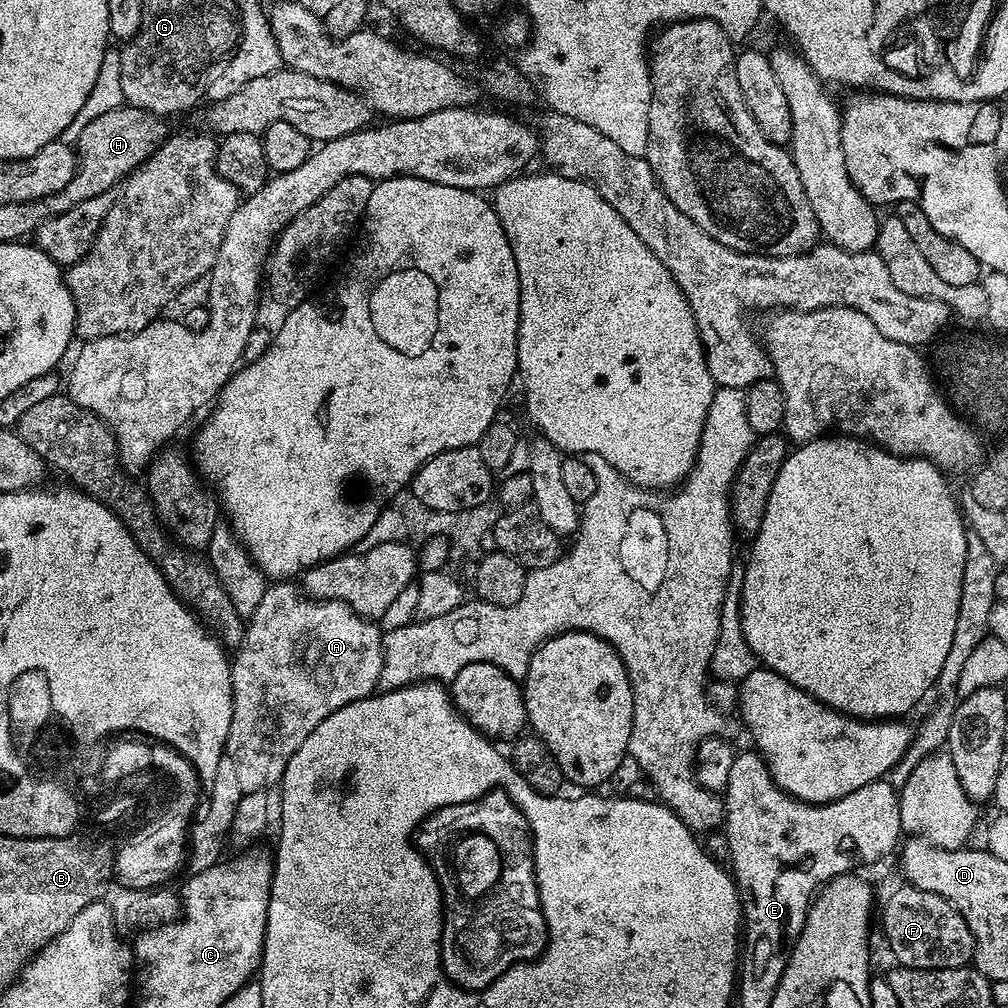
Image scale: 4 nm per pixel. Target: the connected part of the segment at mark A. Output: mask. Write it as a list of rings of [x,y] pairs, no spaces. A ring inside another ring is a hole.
[[[272,582],[262,594],[262,602],[258,602],[258,610],[254,610],[252,616],[247,617],[243,625],[244,637],[240,640],[239,648],[235,649],[231,657],[232,665],[232,717],[230,718],[230,734],[226,745],[226,754],[234,762],[234,770],[238,777],[238,786],[242,786],[244,792],[262,792],[279,785],[282,774],[286,770],[286,762],[296,755],[298,746],[306,742],[306,737],[314,734],[318,722],[326,722],[334,710],[342,710],[350,702],[367,700],[377,691],[380,682],[380,667],[382,666],[382,654],[384,653],[384,641],[381,629],[376,629],[371,619],[362,617],[357,612],[347,608],[337,600],[314,600],[302,594],[299,587],[292,582]]]

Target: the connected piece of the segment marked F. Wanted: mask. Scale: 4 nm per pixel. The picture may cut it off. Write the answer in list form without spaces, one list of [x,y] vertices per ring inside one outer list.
[[[905,883],[882,906],[884,936],[897,965],[922,970],[962,968],[973,959],[976,943],[966,918],[948,900]]]

